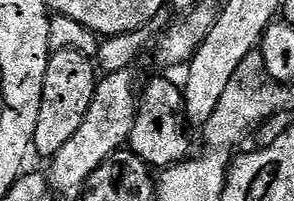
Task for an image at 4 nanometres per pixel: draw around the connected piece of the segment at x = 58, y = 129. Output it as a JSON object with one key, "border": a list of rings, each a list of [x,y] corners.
{"border":[[[76,50],[55,51],[48,61],[48,69],[44,73],[44,89],[40,97],[40,117],[36,117],[36,133],[33,150],[45,157],[53,157],[64,149],[71,137],[80,129],[84,121],[84,113],[88,113],[88,105],[92,105],[92,97],[98,88],[99,76],[94,75],[95,60]]]}

